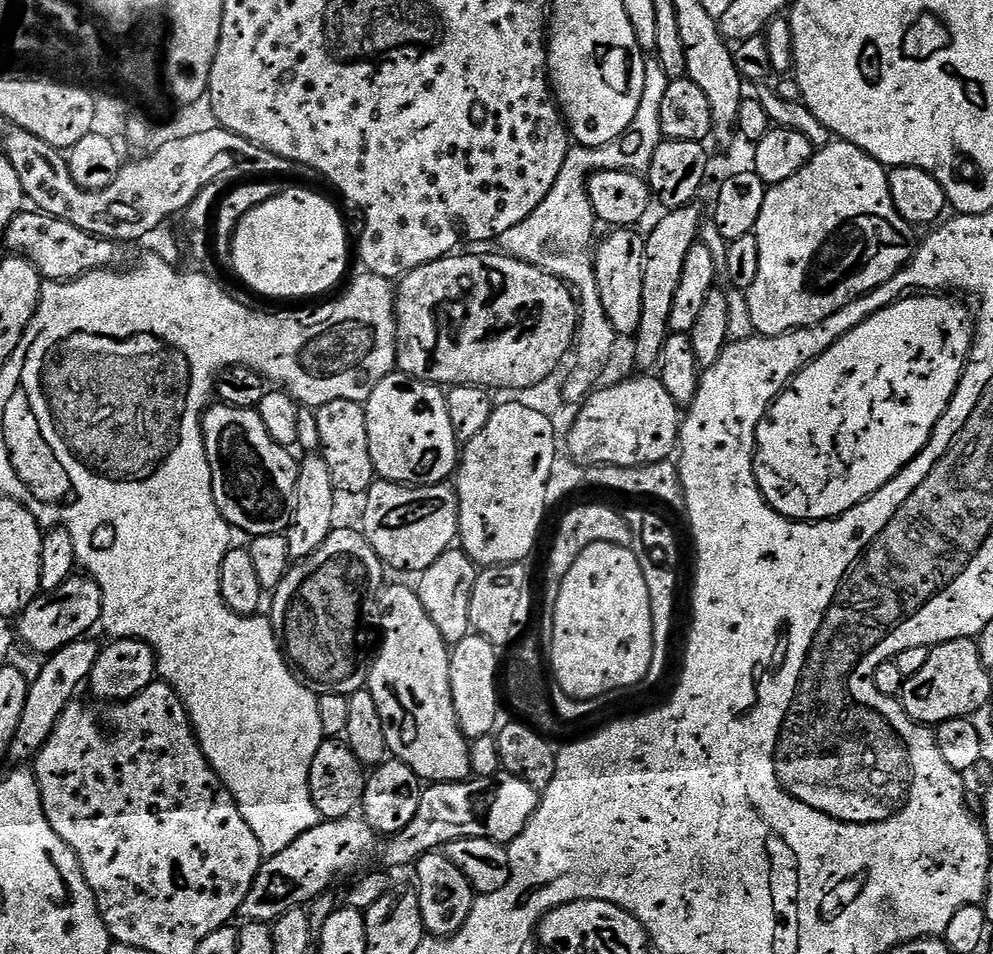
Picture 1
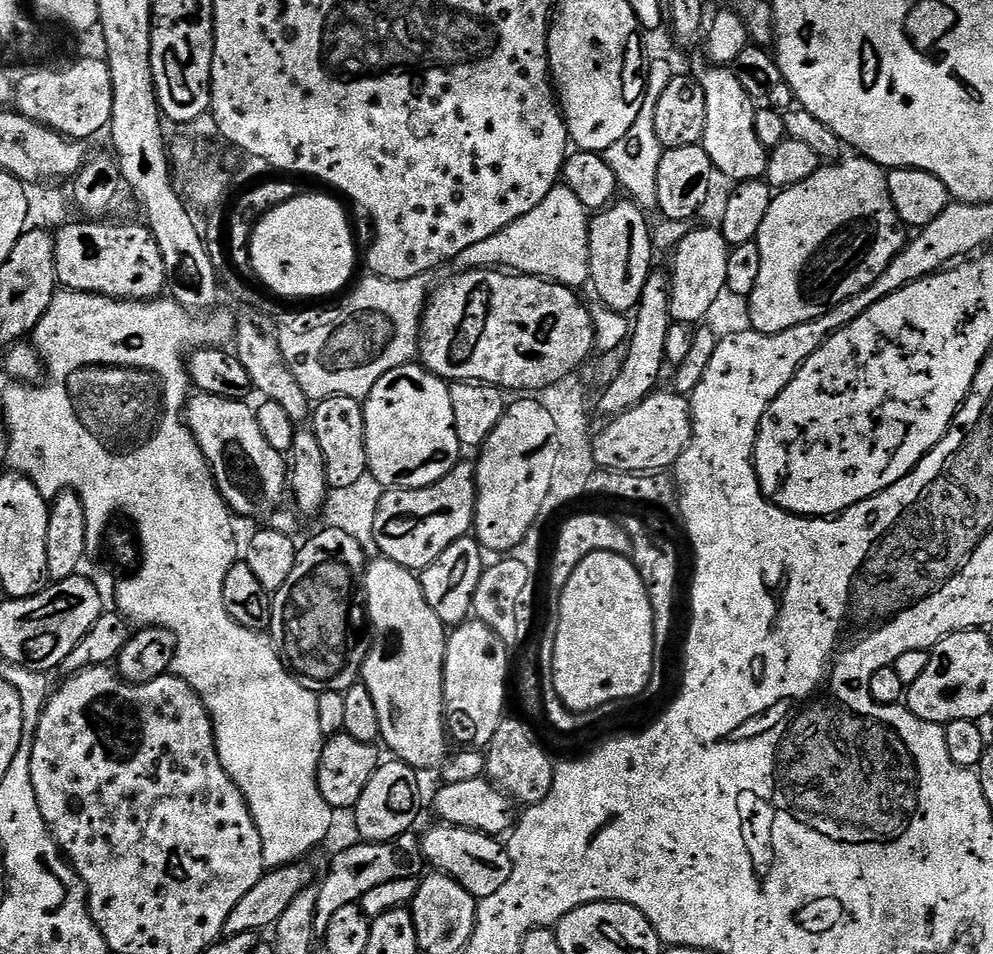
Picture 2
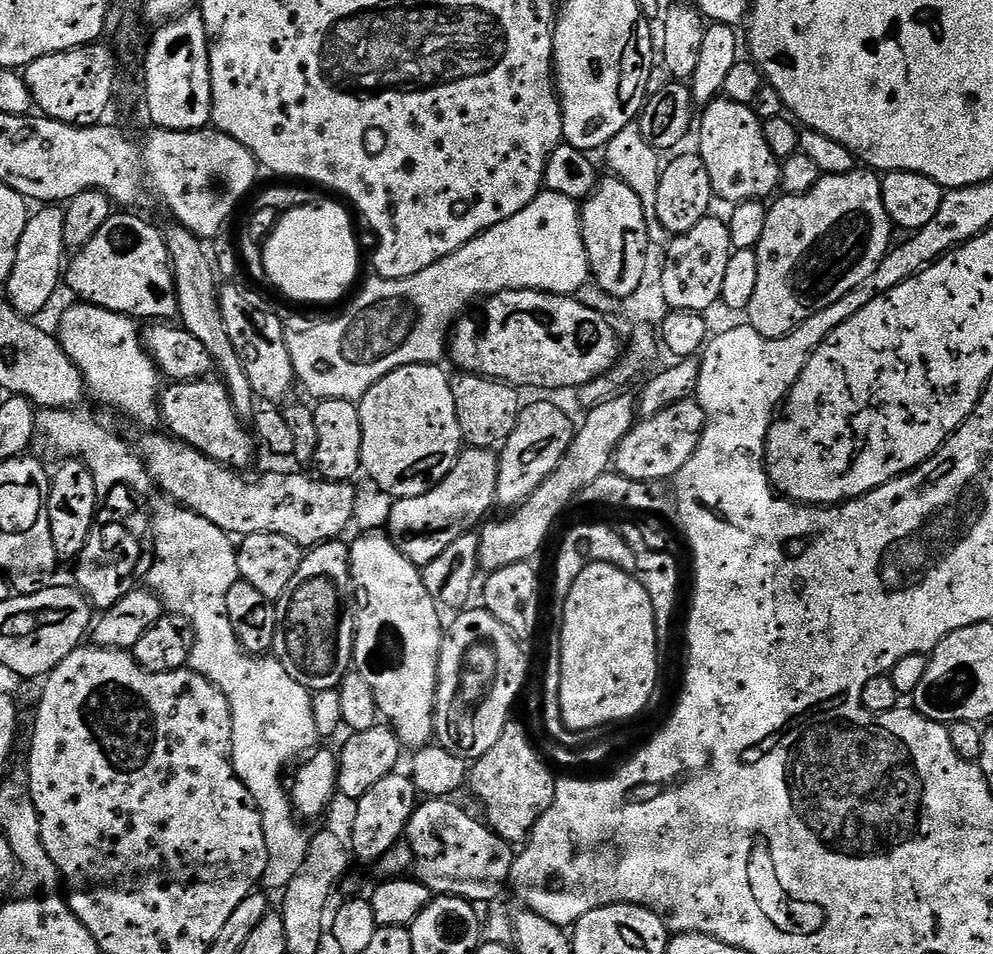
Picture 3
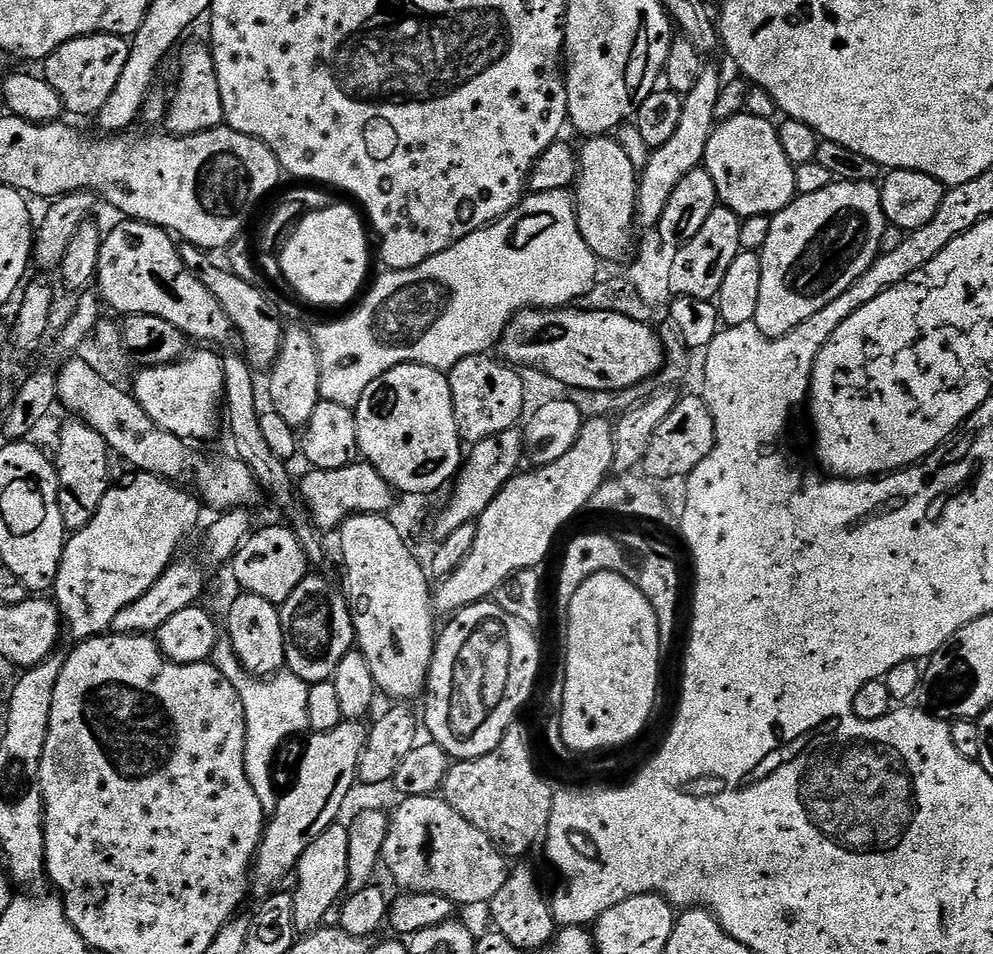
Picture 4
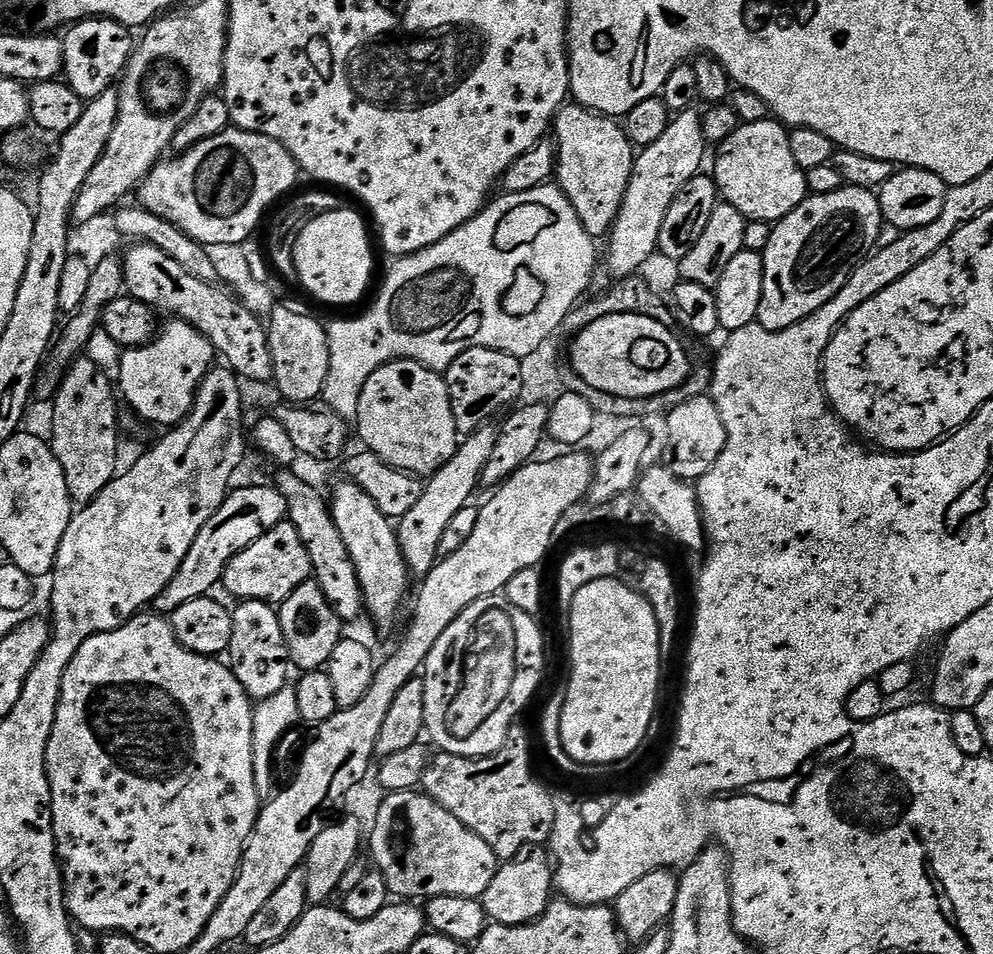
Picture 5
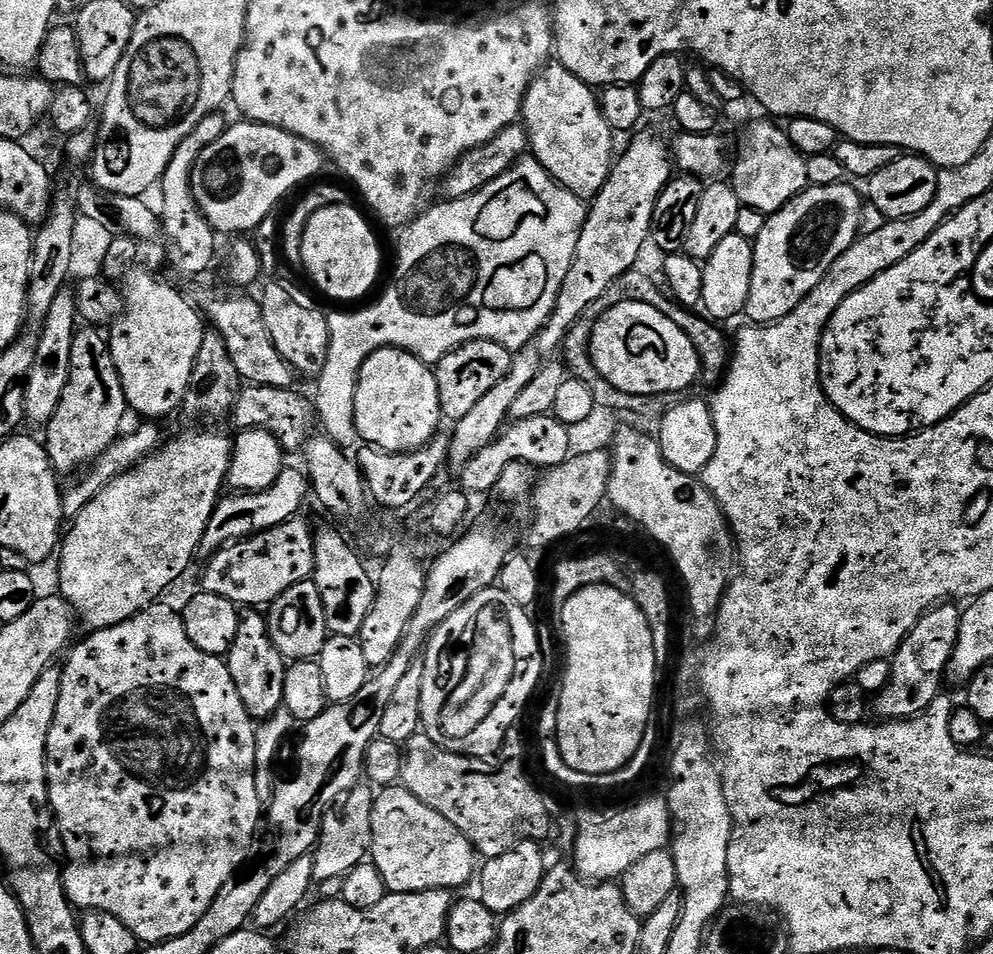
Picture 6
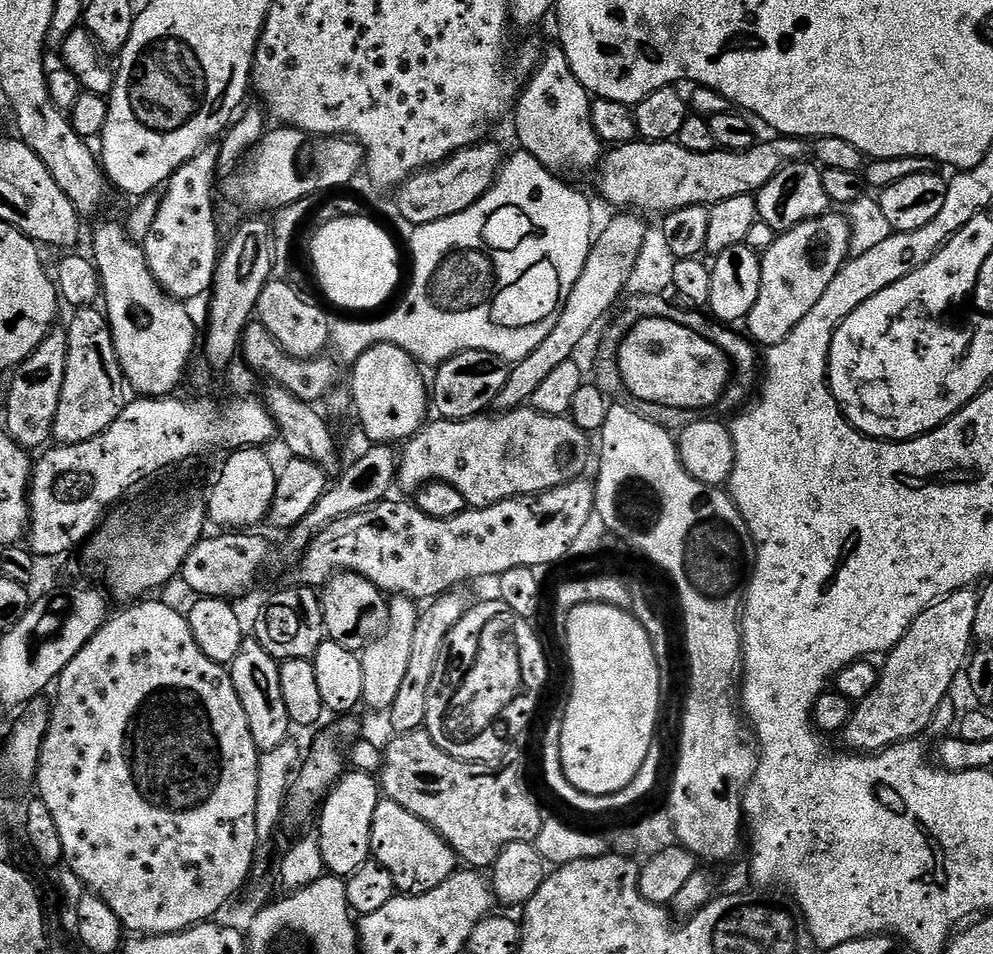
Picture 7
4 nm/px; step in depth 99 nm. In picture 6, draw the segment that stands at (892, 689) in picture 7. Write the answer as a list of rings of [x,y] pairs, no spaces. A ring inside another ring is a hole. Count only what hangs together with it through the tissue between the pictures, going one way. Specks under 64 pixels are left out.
[[[945,602],[916,623],[914,630],[910,630],[910,634],[901,642],[895,656],[891,657],[892,678],[875,697],[875,715],[877,712],[888,720],[912,720],[935,702],[940,687],[946,684],[948,663],[958,642],[961,615],[961,609],[955,603]]]

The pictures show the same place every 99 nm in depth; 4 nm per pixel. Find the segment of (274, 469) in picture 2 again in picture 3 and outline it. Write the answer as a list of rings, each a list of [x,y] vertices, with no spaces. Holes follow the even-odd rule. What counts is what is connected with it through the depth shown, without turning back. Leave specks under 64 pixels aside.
[[[205,378],[169,383],[162,392],[160,415],[163,423],[165,425],[168,423],[167,431],[177,440],[185,440],[187,444],[200,452],[205,452],[219,464],[244,470],[244,467],[251,462],[253,437],[245,421],[241,420],[234,410],[228,387],[219,379]]]

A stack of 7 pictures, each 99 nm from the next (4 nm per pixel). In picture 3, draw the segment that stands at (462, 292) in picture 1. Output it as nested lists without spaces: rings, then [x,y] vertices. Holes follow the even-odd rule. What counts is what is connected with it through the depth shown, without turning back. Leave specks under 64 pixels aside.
[[[517,288],[498,292],[481,304],[484,305],[477,312],[469,311],[461,316],[450,332],[450,360],[452,356],[460,372],[473,372],[476,376],[488,376],[491,380],[504,380],[521,389],[579,389],[591,380],[611,373],[611,368],[615,364],[617,367],[621,359],[622,342],[620,346],[620,340],[612,329],[613,321],[607,315],[595,312],[590,306],[584,306],[571,295]]]

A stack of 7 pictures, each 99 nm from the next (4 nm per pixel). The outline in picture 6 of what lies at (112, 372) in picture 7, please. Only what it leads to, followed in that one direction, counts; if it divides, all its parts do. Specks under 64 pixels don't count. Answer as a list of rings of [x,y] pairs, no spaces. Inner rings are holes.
[[[96,326],[77,327],[70,350],[68,377],[58,408],[46,425],[48,456],[52,459],[53,468],[60,474],[72,471],[75,473],[91,465],[114,443],[125,427],[124,412],[129,411],[129,406],[105,333],[100,332],[103,331]]]

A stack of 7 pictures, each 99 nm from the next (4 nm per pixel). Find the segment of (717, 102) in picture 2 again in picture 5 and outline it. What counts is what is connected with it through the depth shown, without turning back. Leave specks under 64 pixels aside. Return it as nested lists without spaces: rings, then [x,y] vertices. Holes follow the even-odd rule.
[[[775,118],[741,124],[716,149],[714,179],[723,203],[734,206],[749,221],[781,220],[808,199],[808,178],[794,162],[789,129]]]

